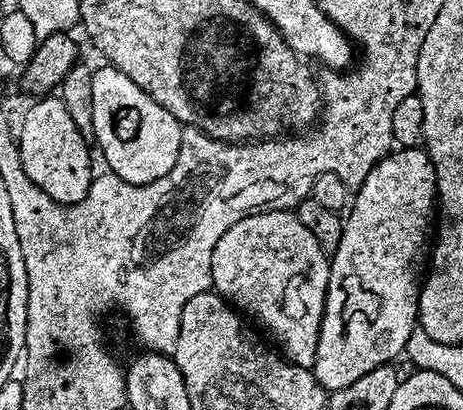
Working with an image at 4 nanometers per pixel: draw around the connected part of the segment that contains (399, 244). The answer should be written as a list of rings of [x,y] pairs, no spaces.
[[[396,148],[394,151],[388,153],[387,156],[382,157],[373,167],[373,171],[369,171],[365,183],[357,190],[353,200],[350,202],[349,212],[346,214],[343,222],[341,243],[329,261],[331,274],[329,275],[329,283],[327,284],[327,298],[325,299],[325,307],[323,308],[323,322],[321,323],[321,331],[317,339],[317,355],[315,356],[315,367],[313,370],[315,378],[319,381],[321,388],[334,391],[341,387],[349,387],[349,383],[357,383],[357,379],[369,375],[369,371],[394,362],[396,360],[394,357],[398,353],[400,356],[406,350],[407,340],[417,328],[417,318],[419,315],[417,286],[424,276],[425,266],[429,261],[429,234],[432,232],[433,218],[436,216],[436,213],[437,194],[435,191],[435,168],[426,148]]]

